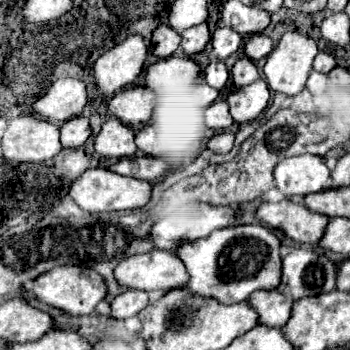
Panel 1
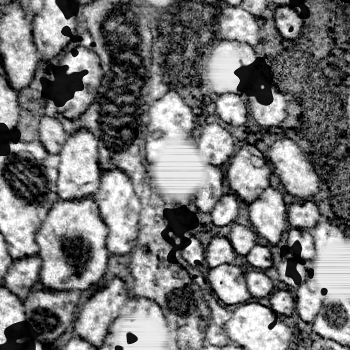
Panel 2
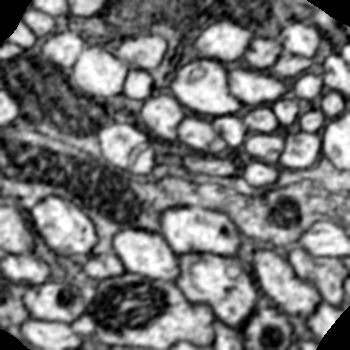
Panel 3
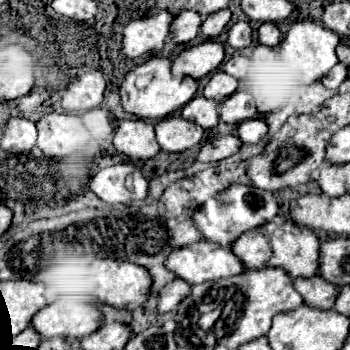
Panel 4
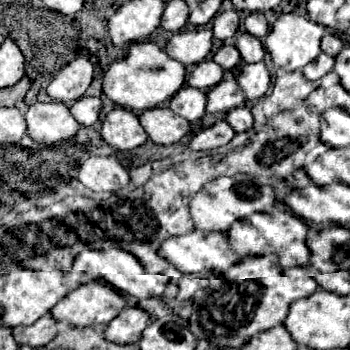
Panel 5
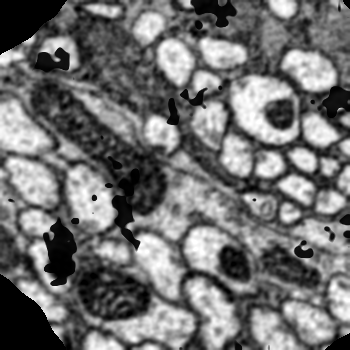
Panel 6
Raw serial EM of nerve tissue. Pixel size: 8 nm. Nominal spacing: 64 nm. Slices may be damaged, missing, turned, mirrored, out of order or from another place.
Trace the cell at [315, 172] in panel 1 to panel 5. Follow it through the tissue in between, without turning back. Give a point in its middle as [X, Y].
[338, 129]

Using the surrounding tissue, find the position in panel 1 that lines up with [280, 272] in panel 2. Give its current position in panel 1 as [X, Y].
[228, 50]

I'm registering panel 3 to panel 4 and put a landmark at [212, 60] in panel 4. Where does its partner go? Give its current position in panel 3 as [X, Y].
[273, 92]

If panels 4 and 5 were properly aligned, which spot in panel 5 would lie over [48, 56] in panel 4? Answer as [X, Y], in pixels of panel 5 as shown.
[33, 49]

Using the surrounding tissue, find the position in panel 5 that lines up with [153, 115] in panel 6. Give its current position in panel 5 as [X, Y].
[83, 168]

